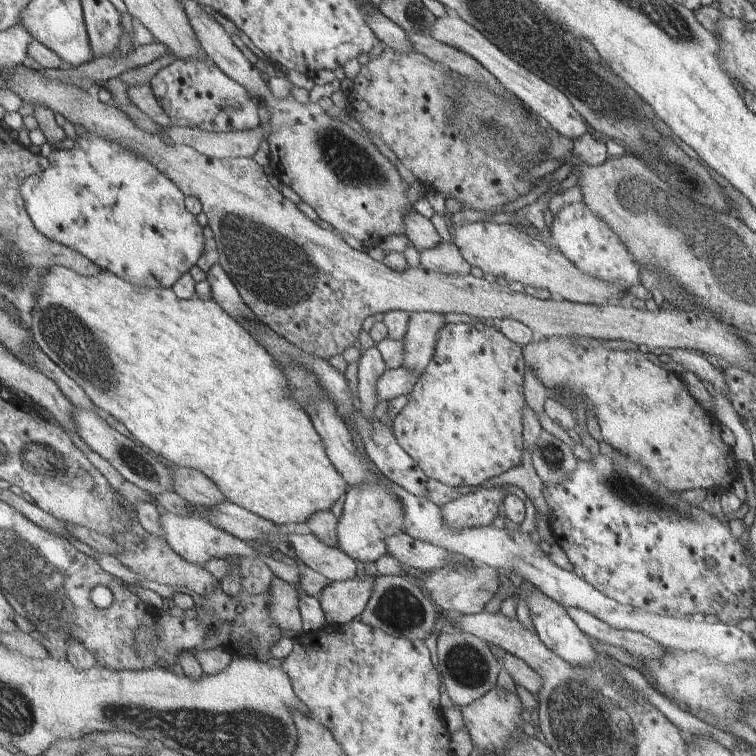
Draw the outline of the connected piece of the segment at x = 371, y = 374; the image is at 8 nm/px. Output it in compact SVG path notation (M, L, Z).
M377 346L364 350L358 361L358 400L360 412L366 420L375 418L374 408L379 403L376 394L378 378L387 370L381 351Z

